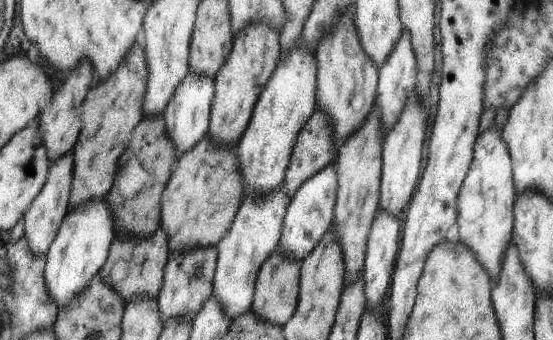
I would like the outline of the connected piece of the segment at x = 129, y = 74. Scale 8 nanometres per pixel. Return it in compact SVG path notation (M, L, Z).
M138 43L137 47L132 48L128 52L128 56L129 58L121 64L121 68L111 78L105 79L105 82L101 82L101 84L97 84L87 94L87 98L85 98L84 104L81 107L81 120L85 122L85 130L82 128L80 131L79 140L76 143L75 150L73 150L76 166L71 206L68 210L73 210L75 206L79 207L81 204L85 204L92 199L101 200L109 192L109 188L113 186L113 180L115 180L115 172L117 172L115 164L117 164L119 156L127 151L125 142L132 138L132 132L144 118L145 95L148 92L148 78L150 75L148 57L145 56L145 48L143 48L141 43Z

